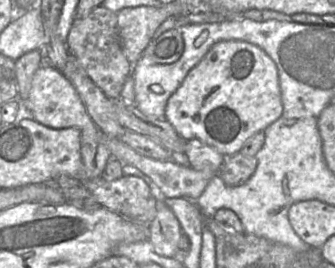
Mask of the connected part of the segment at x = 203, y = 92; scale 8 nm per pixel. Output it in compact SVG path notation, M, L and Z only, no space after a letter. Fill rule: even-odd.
M244 41L215 43L192 68L180 87L169 97L165 120L185 140L198 139L224 155L225 160L237 154L255 134L263 132L281 117L283 105L278 70L269 55L258 46Z

